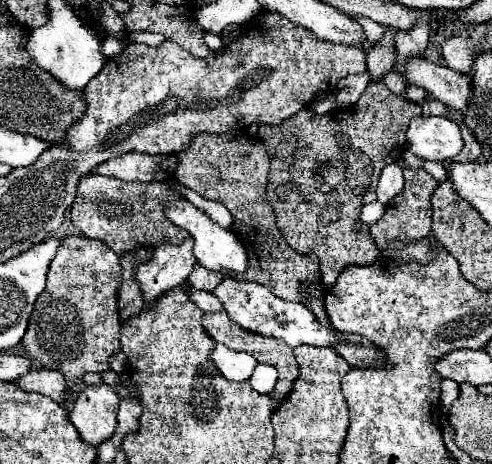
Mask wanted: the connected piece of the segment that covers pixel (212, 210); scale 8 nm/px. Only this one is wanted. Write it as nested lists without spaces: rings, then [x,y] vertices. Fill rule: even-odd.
[[[187,188],[187,200],[193,202],[195,206],[199,206],[201,210],[205,210],[219,226],[223,226],[223,228],[231,228],[231,226],[233,226],[233,216],[229,214],[229,210],[227,210],[221,202],[205,200],[205,198],[201,198],[201,196],[199,196],[195,190],[191,190],[191,188]]]

